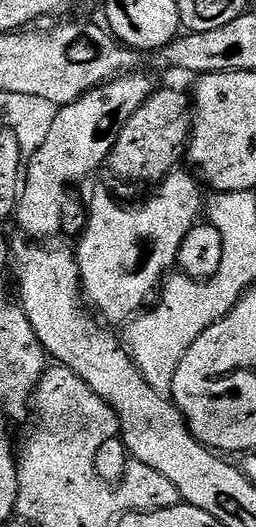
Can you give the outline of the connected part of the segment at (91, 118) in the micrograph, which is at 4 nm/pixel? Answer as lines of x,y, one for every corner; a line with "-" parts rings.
139,69
133,73
109,79
96,89
84,93
74,103
53,112
48,126
48,137
24,167
24,182
20,187
16,223
23,236
34,241
50,241
62,227
66,215
66,190
70,183
78,183
93,171
103,170
118,140
120,129
128,125
128,117
148,101
156,90
154,79

